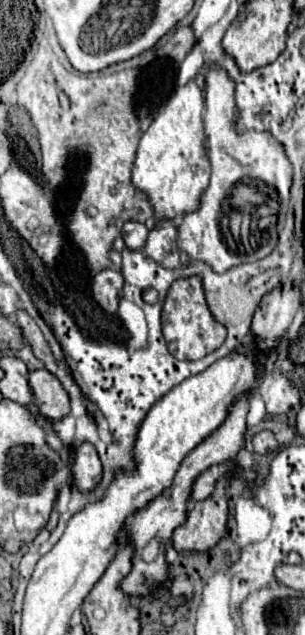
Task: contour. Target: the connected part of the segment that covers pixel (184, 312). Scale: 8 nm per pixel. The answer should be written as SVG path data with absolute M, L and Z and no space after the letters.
M198 277L178 279L170 287L168 297L164 301L164 309L162 309L162 333L168 343L168 351L176 359L200 359L224 343L226 329L218 321L214 321L206 305L204 289Z

